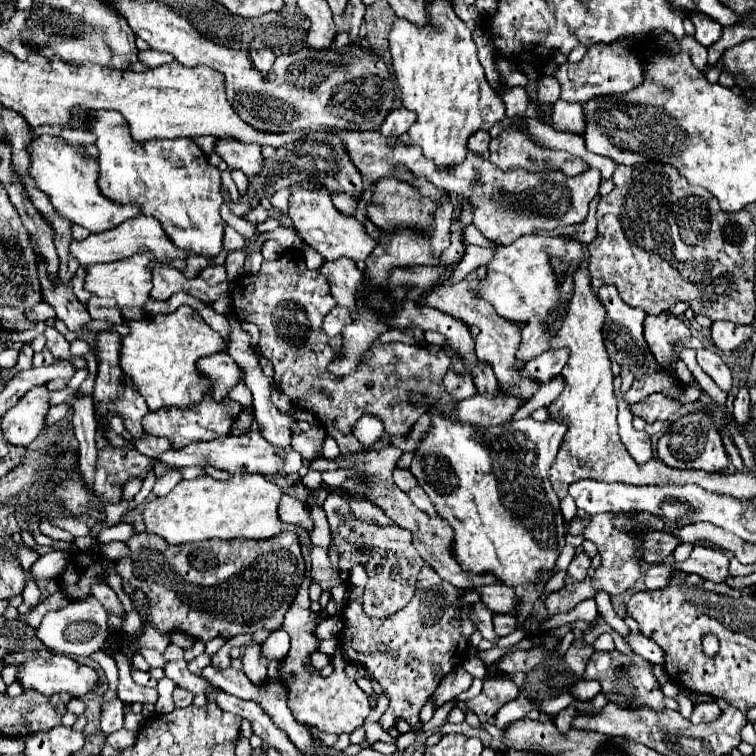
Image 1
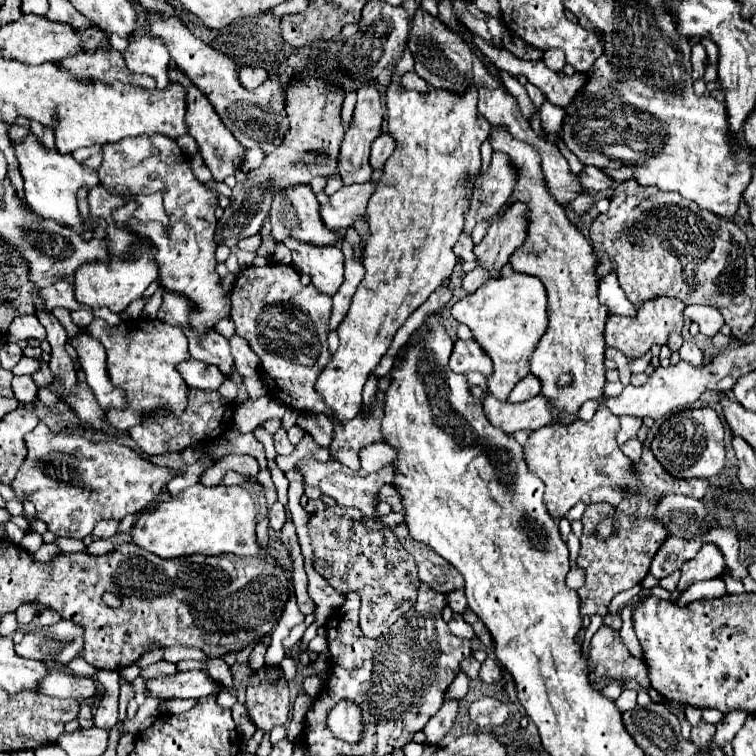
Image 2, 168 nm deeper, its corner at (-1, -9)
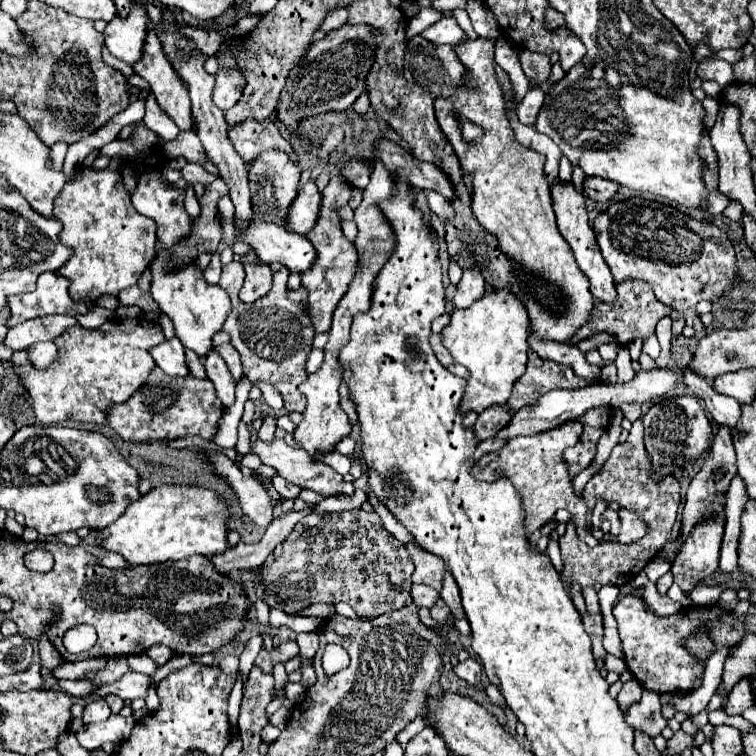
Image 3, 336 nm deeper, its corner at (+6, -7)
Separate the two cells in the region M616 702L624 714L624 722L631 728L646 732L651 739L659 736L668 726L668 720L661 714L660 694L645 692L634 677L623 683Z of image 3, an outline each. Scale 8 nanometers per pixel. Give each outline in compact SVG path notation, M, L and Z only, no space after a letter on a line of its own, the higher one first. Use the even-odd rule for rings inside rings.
M632 677L628 682L624 682L616 699L622 714L626 715L628 708L631 708L633 703L637 703L644 692L645 689L642 688L642 684L636 678Z
M644 692L637 703L633 703L624 715L624 722L631 728L646 732L651 739L659 736L667 727L668 720L662 716L660 694Z

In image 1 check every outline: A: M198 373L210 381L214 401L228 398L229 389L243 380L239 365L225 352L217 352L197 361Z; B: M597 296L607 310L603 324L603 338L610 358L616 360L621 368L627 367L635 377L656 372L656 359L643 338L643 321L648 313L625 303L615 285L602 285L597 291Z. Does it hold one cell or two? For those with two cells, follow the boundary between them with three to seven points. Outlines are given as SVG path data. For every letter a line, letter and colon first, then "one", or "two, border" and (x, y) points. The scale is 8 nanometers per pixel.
A: one
B: one

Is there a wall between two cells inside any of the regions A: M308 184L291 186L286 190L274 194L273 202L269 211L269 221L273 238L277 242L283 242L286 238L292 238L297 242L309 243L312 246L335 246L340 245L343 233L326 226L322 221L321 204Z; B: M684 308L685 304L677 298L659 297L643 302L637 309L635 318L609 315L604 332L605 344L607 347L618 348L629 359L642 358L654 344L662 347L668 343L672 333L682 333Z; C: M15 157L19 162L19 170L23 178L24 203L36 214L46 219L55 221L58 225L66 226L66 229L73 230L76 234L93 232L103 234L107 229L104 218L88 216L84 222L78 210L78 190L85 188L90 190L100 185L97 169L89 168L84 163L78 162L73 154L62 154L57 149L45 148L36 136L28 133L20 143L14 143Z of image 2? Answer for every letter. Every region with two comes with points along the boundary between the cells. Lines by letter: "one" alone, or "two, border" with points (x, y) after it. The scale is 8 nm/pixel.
A: one
B: one
C: one

